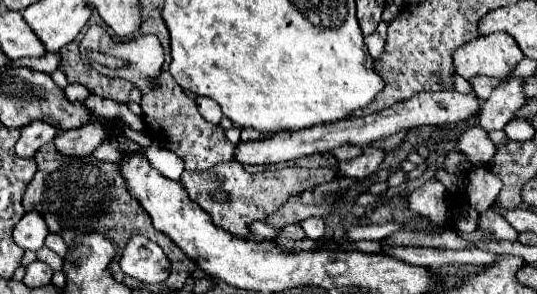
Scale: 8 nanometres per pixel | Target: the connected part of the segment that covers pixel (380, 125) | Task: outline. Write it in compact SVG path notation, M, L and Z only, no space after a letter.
M438 91L438 93L416 93L412 99L396 103L388 109L382 109L378 113L372 113L368 117L360 119L342 119L336 123L324 123L324 125L314 125L302 131L280 131L274 135L268 135L260 141L248 141L248 143L238 143L236 147L236 161L248 163L248 165L262 165L262 163L278 163L278 161L290 161L298 157L306 157L310 153L320 153L320 151L332 151L344 143L352 143L358 147L366 147L368 143L394 135L404 129L420 127L420 125L458 125L466 121L468 117L476 115L480 111L480 103L476 95L462 95L458 91Z

